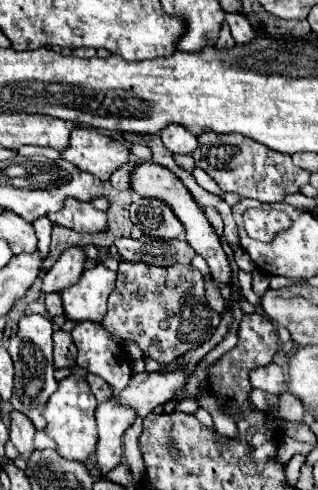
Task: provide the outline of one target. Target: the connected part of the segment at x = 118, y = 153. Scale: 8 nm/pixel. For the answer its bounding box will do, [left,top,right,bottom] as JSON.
[62,126,130,180]

